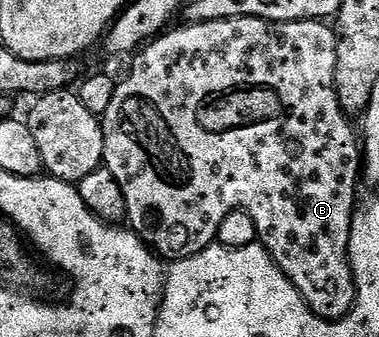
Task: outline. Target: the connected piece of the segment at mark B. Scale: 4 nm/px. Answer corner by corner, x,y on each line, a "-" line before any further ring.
234,17
229,20
213,20
206,21
205,23
183,23
180,29
172,28
170,31
164,32
134,54
133,60
135,62
132,63
131,70
127,73
127,78
124,81
120,80
116,84
113,103
109,103
109,111
102,114
101,120
103,122
103,138
105,139
103,165
109,171
113,171
113,179
117,179
117,183
121,183
121,191
125,191
125,207
127,208
126,224
160,258
166,259
168,262
180,261
186,257
191,257
195,253
200,253
203,249
207,249
218,238
221,219
225,219
225,215
229,215
234,209
240,209
241,212
249,215
249,219
253,219
253,227
257,227
258,244
262,245
263,250
271,256
273,263
277,263
277,267
289,279
289,283
293,283
293,287
297,287
297,291
301,295
303,302
321,319
325,319
326,321
340,321
355,306
355,276
351,270
351,258
347,256
347,248
351,242
351,219
357,212
355,188
361,185
359,174
361,169
361,141
357,136
356,126
355,129
351,126
354,125
352,118
344,113
341,103
337,99
335,71
337,69
337,43
339,39
336,30
332,26
330,28
327,25
330,24
323,21
267,21
259,20
256,17

